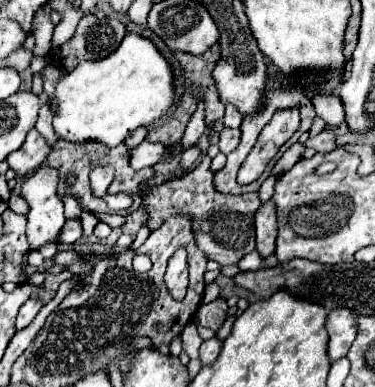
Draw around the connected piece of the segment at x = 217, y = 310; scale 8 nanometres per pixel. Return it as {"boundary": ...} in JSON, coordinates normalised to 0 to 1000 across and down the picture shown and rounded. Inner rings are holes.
{"boundary":[[[568,775],[557,786],[541,786],[520,817],[525,837],[531,842],[547,842],[547,848],[563,848],[563,853],[584,853],[589,837],[600,832],[605,822],[605,780],[600,775]]]}

